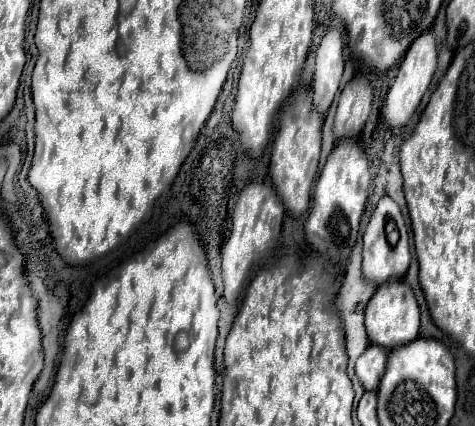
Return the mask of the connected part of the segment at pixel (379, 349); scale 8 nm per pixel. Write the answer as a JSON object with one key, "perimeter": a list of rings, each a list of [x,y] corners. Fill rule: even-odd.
{"perimeter":[[[371,344],[357,360],[355,372],[363,384],[365,390],[377,390],[387,362],[387,350],[383,346]]]}

